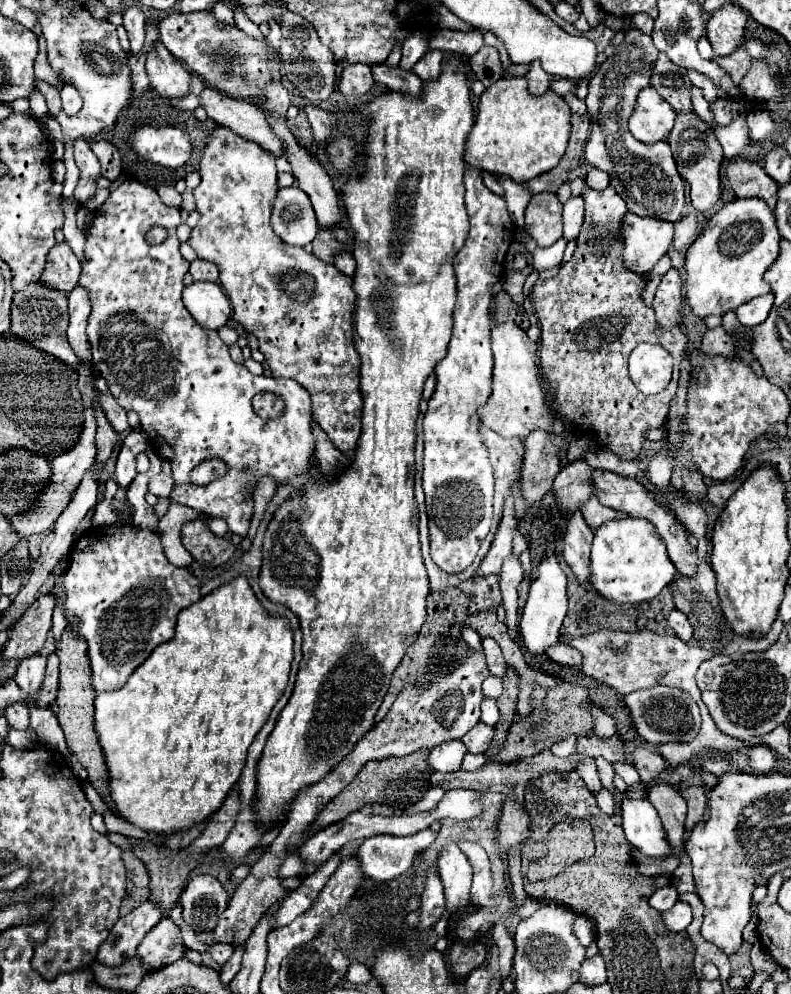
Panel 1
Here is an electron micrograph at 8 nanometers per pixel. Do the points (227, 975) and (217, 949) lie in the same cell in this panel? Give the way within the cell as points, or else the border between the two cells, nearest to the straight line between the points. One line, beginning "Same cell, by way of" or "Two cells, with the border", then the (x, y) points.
Two cells, with the border (222, 966), (224, 966), (224, 964), (226, 964), (226, 962), (228, 962), (228, 960), (230, 960), (230, 958), (232, 957), (233, 947)

